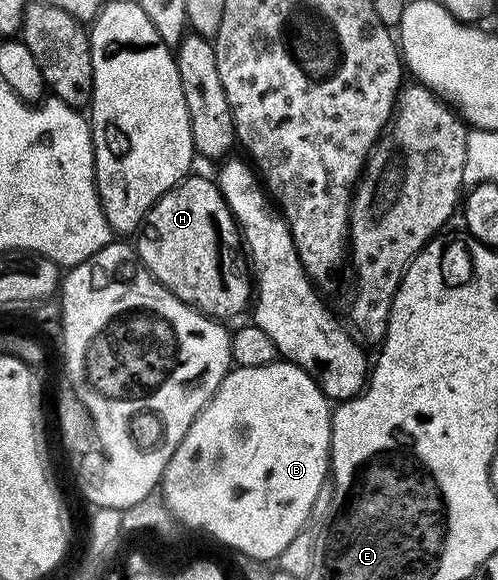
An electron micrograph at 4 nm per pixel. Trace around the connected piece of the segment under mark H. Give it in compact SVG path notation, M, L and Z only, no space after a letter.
M190 175L186 177L184 181L180 181L174 189L164 193L163 196L161 196L161 198L151 207L151 211L147 216L145 216L145 220L141 222L141 228L135 237L135 252L137 254L137 260L145 266L148 273L151 274L151 276L154 277L164 289L170 289L180 301L187 303L188 305L192 305L193 308L205 314L206 317L226 319L225 317L233 317L236 313L241 313L244 309L246 312L246 310L250 308L251 277L247 272L246 258L243 256L242 250L239 248L239 230L237 228L237 220L233 218L233 212L227 207L227 203L223 199L221 190L217 187L216 180L209 178L208 181L205 177Z

